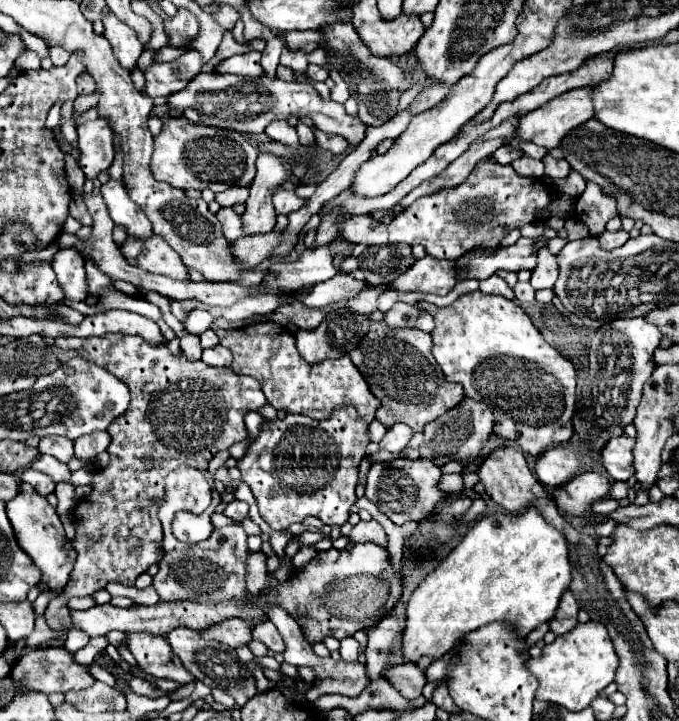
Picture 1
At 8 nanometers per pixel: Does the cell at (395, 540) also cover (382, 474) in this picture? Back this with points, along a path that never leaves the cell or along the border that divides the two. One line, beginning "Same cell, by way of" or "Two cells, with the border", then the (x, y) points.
Two cells, with the border (366, 496), (396, 525), (401, 526), (410, 521), (418, 522)

